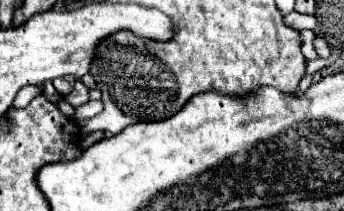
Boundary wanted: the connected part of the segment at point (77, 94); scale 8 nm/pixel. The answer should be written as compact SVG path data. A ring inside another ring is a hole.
M77 80L75 86L73 86L73 90L71 90L71 94L65 96L65 100L67 100L71 106L77 108L77 106L89 102L89 88L87 88L81 80Z

